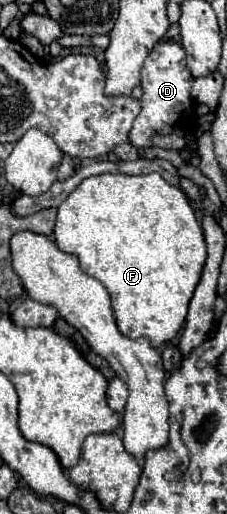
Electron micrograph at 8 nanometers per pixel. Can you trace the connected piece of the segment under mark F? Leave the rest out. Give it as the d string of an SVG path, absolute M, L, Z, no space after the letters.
M101 173L87 177L59 205L53 237L59 249L79 257L79 265L87 275L107 287L117 327L125 337L147 337L153 347L159 347L179 333L207 257L203 231L187 195L179 187L167 183L159 173Z

